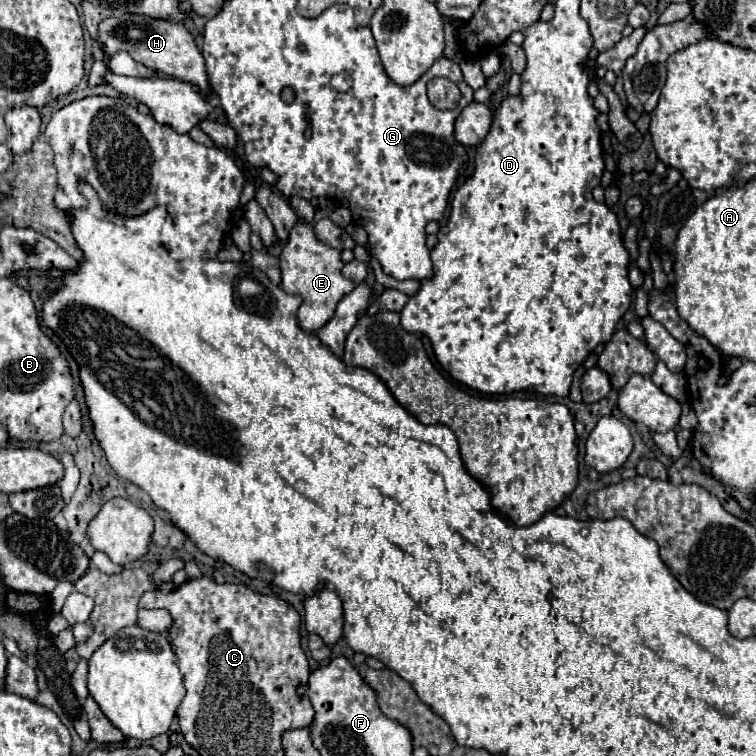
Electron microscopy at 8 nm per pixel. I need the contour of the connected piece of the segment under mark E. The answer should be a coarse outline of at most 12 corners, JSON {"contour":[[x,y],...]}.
{"contour":[[298,222],[280,256],[282,290],[318,332],[354,284],[340,252]]}

